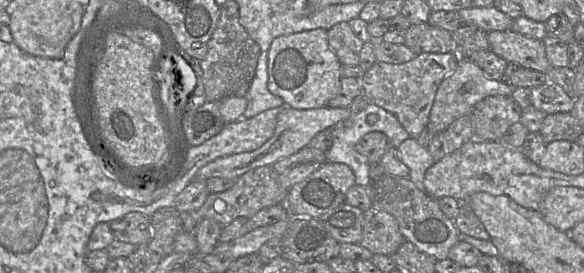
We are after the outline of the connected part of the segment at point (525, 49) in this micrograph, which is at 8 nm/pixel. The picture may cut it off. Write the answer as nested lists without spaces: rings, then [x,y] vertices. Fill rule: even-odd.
[[[511,29],[488,33],[489,49],[508,63],[547,73],[551,65],[542,40]]]

